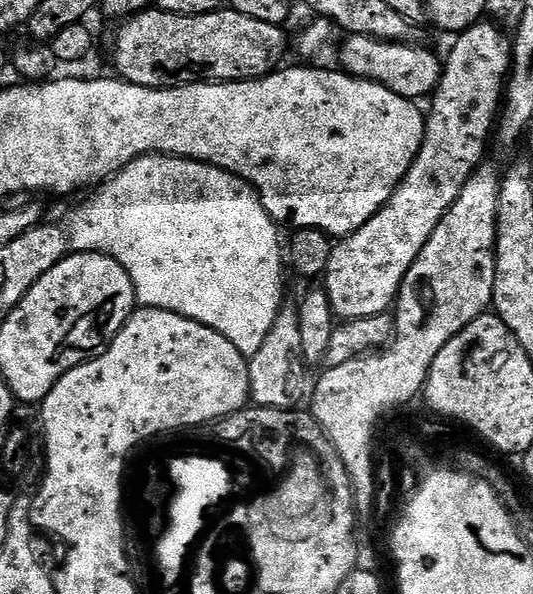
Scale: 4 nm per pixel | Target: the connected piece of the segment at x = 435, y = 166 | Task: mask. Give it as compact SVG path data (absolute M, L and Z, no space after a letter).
M477 22L468 31L458 32L456 39L459 40L452 45L451 52L445 55L443 76L430 100L431 115L429 111L425 119L427 132L423 135L423 144L409 173L405 173L405 177L397 185L393 197L389 197L383 208L369 217L369 221L365 221L361 229L342 236L335 243L327 266L325 290L334 314L340 320L373 317L392 310L393 304L398 300L403 278L409 273L413 261L417 261L421 249L425 249L425 241L433 237L433 229L437 229L445 213L449 213L465 181L469 181L471 174L484 162L483 150L487 147L487 138L493 135L493 128L501 111L501 100L505 95L505 84L513 66L512 40L497 24L487 22Z

